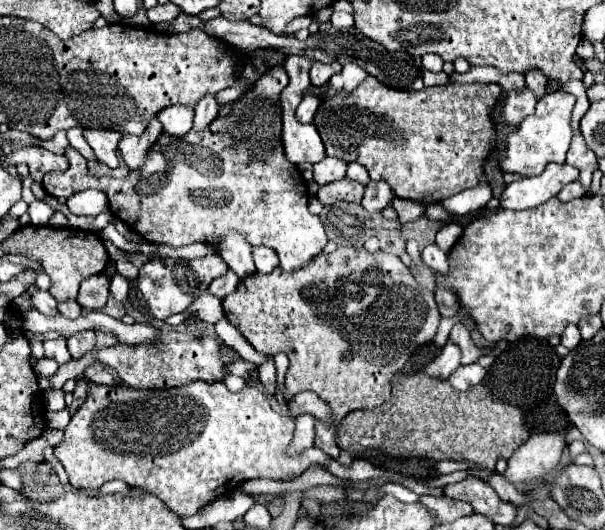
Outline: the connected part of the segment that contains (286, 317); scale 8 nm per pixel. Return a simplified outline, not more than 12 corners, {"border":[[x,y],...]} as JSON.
{"border":[[339,246],[223,310],[335,422],[391,396],[441,320],[397,256]]}

